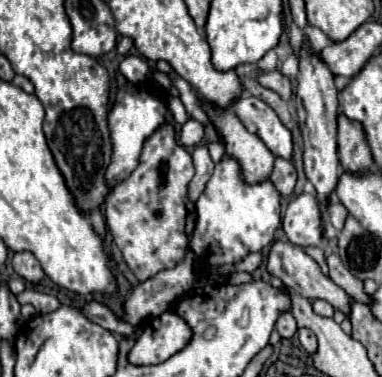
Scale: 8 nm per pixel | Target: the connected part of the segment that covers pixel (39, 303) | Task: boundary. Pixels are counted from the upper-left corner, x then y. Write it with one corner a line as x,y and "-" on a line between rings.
24,289
22,293
16,295
16,299
18,299
20,305
24,305
24,303
34,305
34,309
36,309
38,313
52,313
54,309
60,307
60,303
58,303
56,297
38,293
38,291
34,291
34,289

